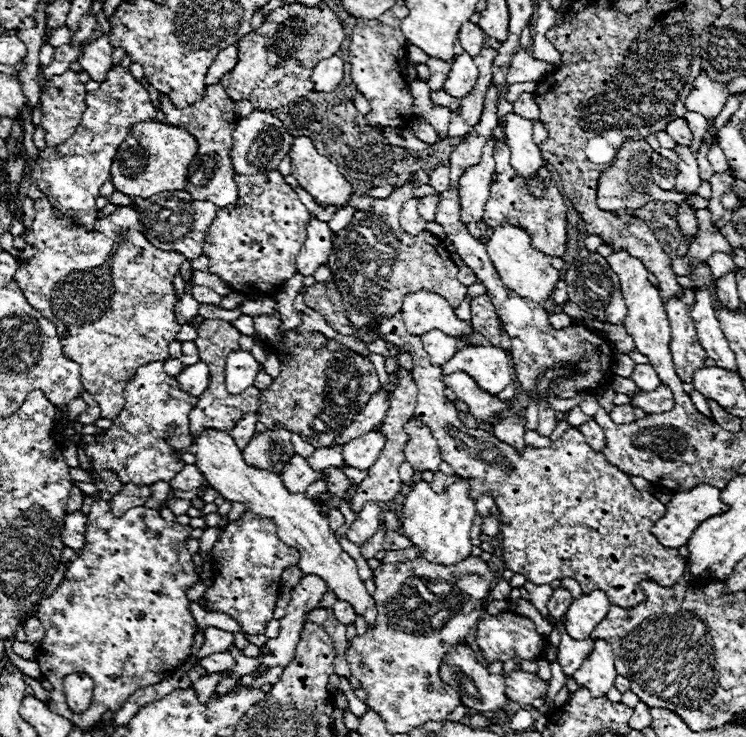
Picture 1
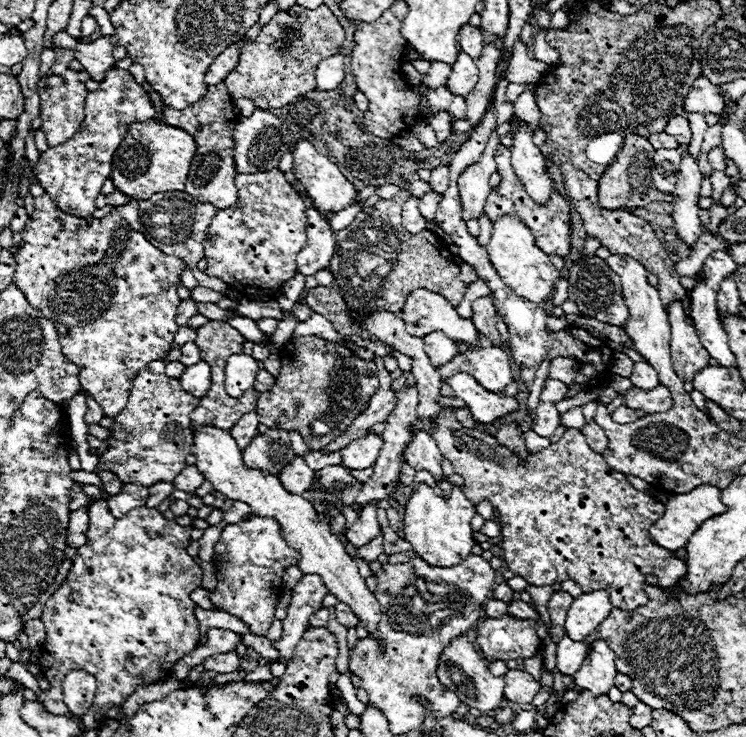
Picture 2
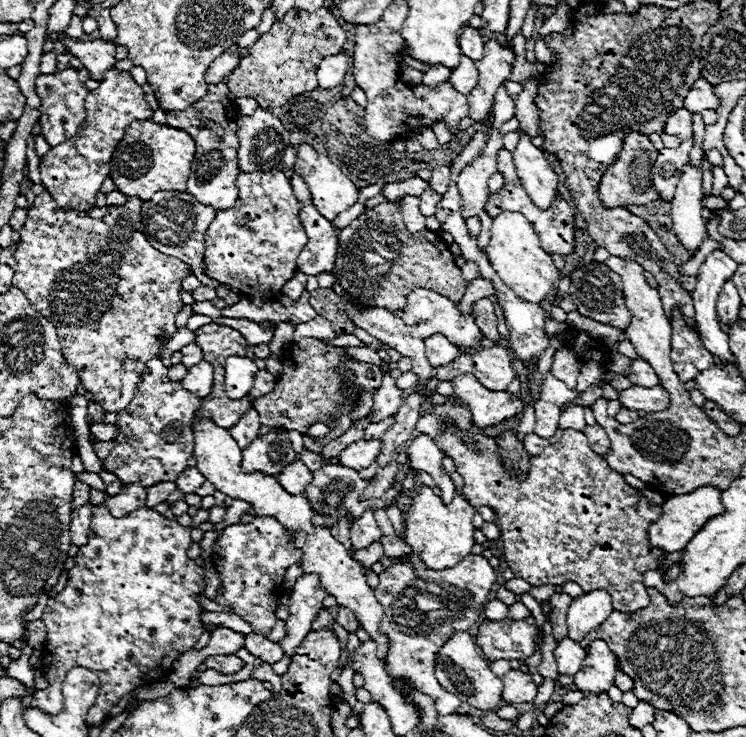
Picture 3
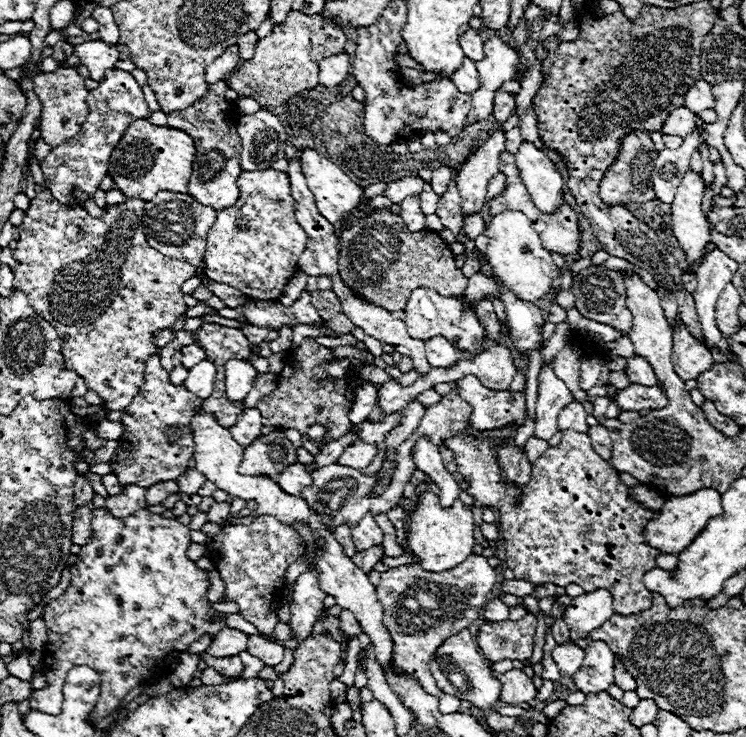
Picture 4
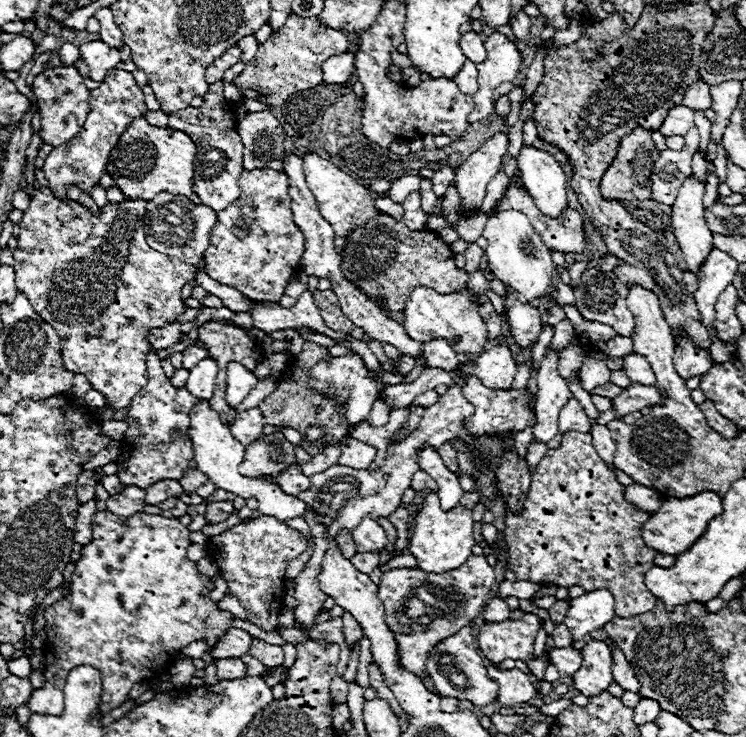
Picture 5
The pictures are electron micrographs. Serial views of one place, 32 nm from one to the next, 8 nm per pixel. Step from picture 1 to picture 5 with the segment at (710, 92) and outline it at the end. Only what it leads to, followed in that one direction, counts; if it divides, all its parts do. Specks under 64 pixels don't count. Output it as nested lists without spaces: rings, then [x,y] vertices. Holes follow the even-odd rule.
[[[698,80],[696,84],[692,84],[686,92],[684,92],[684,106],[692,108],[692,110],[706,110],[712,106],[712,98],[710,98],[710,86],[704,84],[702,80]]]

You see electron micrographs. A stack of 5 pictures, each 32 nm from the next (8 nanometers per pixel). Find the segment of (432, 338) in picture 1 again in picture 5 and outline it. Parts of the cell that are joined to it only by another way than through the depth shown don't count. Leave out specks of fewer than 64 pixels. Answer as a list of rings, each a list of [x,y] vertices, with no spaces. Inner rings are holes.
[[[442,338],[430,340],[424,344],[424,358],[426,358],[428,368],[444,368],[446,372],[452,372],[460,364],[456,352]]]

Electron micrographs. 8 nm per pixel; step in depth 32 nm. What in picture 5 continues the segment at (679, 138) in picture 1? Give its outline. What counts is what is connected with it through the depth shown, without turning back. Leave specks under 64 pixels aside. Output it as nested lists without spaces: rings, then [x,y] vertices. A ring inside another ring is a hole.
[[[682,104],[668,110],[668,116],[664,118],[660,126],[662,136],[686,136],[686,132],[694,126],[694,112]]]

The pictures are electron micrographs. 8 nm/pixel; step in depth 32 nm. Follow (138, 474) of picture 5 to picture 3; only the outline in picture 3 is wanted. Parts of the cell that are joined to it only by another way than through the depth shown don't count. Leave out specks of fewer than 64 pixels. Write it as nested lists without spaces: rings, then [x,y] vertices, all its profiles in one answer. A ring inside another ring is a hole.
[[[158,358],[148,360],[136,396],[118,416],[116,424],[120,426],[120,434],[104,466],[120,476],[122,484],[140,484],[148,488],[158,482],[174,482],[176,476],[188,468],[188,458],[194,452],[192,416],[198,408],[198,396],[184,390],[182,384],[172,382]]]

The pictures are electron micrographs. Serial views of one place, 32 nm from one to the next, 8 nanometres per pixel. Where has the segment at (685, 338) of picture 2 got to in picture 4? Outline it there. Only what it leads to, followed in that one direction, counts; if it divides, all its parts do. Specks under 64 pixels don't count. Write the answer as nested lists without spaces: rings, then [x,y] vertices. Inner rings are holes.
[[[676,324],[676,328],[674,328],[672,360],[674,360],[676,374],[684,382],[700,376],[700,372],[712,368],[712,364],[714,364],[714,358],[712,358],[710,350],[704,348],[702,344],[698,344],[696,338],[692,338],[690,332],[682,324]]]

